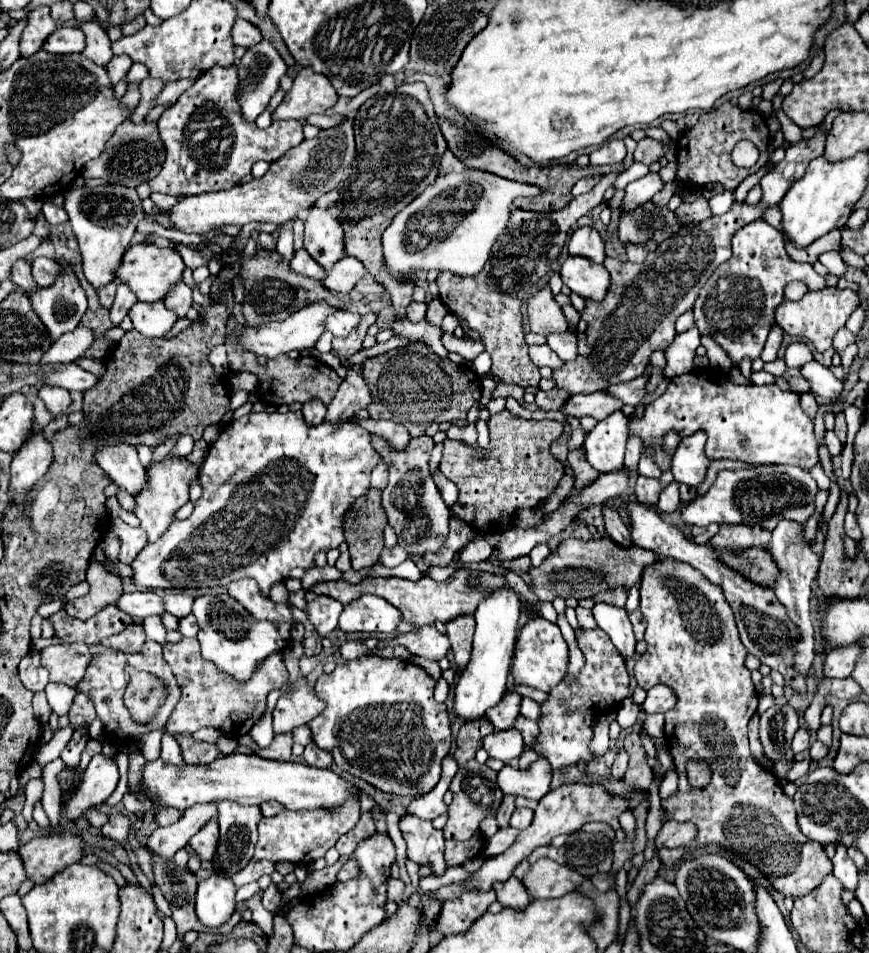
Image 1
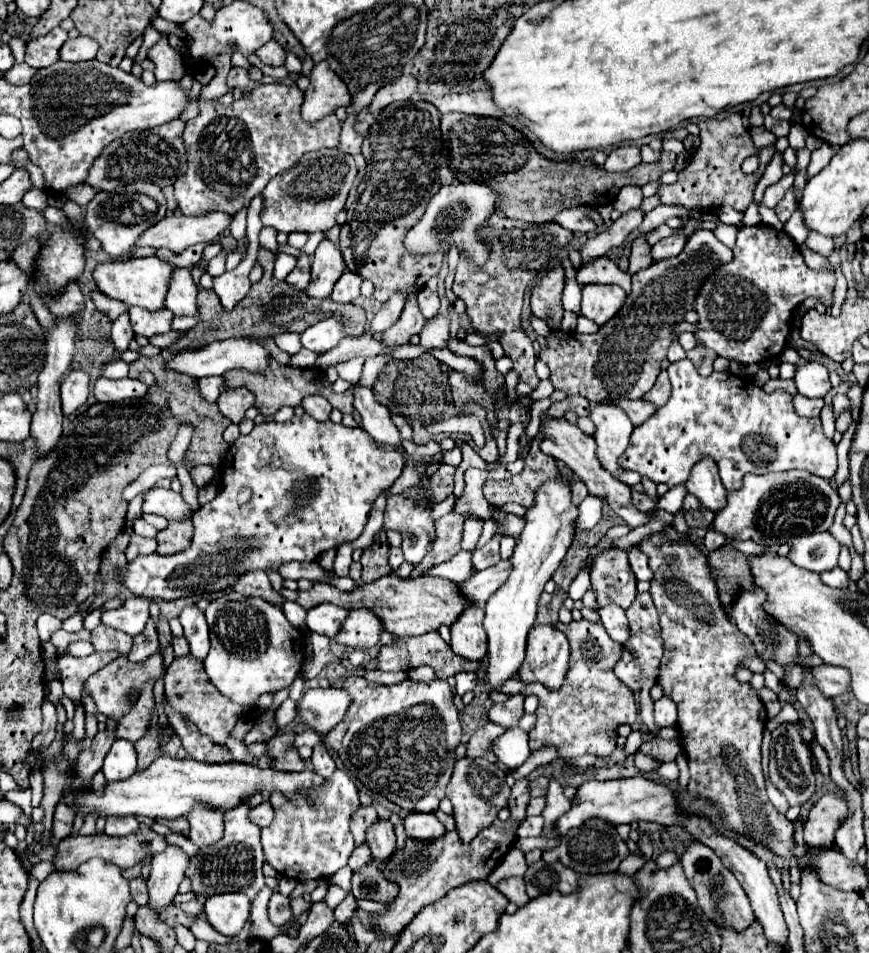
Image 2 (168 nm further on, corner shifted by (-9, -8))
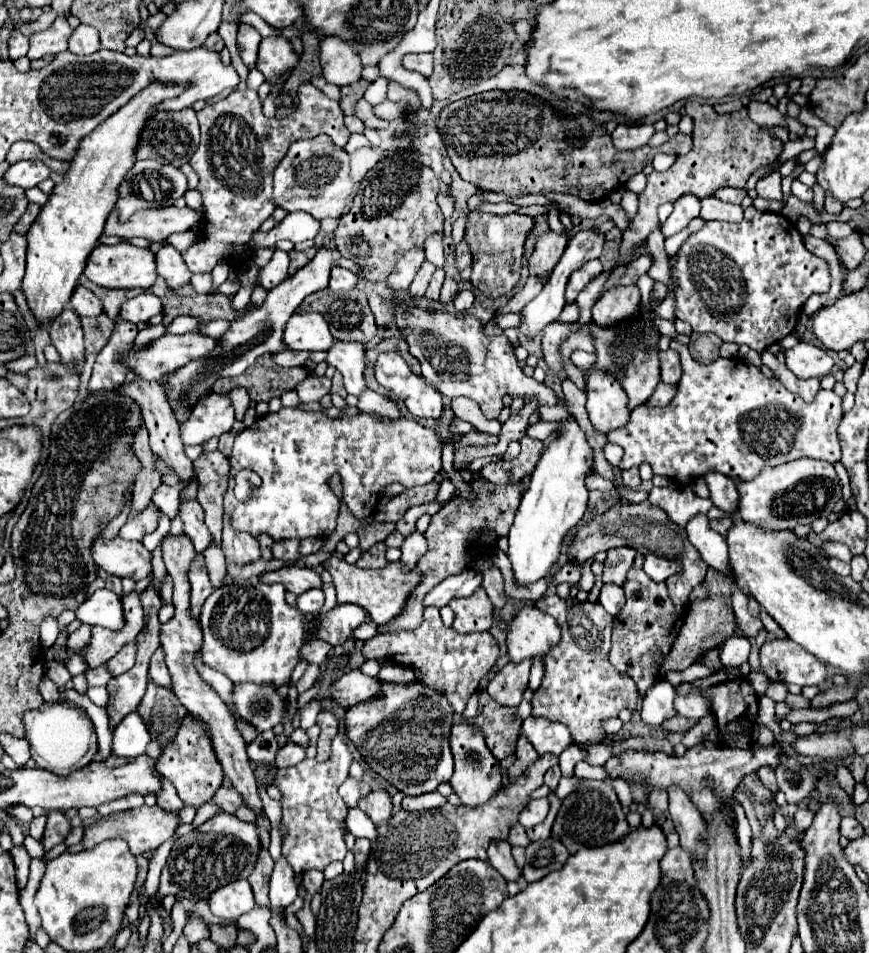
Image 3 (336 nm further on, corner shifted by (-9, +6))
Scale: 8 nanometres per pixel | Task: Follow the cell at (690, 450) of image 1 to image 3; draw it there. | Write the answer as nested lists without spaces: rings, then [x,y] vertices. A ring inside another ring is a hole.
[[[704,474],[704,480],[708,484],[710,490],[710,500],[714,502],[716,508],[734,514],[736,512],[736,504],[738,504],[738,490],[736,490],[736,482],[732,478],[726,478],[724,474]]]

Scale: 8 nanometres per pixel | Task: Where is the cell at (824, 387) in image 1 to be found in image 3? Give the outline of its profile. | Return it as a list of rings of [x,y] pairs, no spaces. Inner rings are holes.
[[[798,342],[794,348],[786,350],[786,366],[798,378],[824,378],[834,368],[832,356],[808,342]]]

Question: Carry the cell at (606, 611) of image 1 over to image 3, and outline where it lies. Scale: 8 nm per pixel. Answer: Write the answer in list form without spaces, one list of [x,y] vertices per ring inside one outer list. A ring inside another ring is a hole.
[[[604,584],[598,596],[598,602],[610,616],[616,616],[624,606],[624,590],[616,584]]]

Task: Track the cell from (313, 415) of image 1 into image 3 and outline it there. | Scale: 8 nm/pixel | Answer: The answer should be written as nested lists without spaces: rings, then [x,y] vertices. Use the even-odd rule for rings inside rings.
[[[314,372],[302,380],[298,386],[296,386],[296,392],[298,392],[298,398],[300,402],[304,404],[310,404],[310,402],[320,402],[322,396],[330,394],[330,380],[326,376],[316,376]]]

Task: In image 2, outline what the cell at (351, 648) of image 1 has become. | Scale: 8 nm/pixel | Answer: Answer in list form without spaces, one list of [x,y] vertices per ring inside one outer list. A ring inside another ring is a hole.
[[[372,670],[372,672],[366,672],[364,674],[366,680],[370,682],[376,682],[376,684],[396,684],[396,682],[402,682],[406,678],[406,672],[380,672],[380,670]]]

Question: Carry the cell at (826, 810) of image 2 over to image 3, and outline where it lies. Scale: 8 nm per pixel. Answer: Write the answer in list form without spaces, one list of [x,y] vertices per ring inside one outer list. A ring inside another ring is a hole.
[[[798,810],[798,812],[794,814],[792,832],[794,832],[794,834],[802,834],[804,830],[808,830],[808,826],[812,824],[812,818],[814,818],[814,812],[812,812],[812,810]]]

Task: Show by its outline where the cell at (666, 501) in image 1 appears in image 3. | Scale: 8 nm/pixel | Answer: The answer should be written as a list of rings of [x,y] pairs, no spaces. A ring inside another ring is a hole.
[[[696,514],[688,520],[686,532],[692,546],[702,554],[702,558],[708,562],[708,566],[716,568],[718,572],[730,572],[728,566],[728,546],[722,536],[710,530],[706,514]]]

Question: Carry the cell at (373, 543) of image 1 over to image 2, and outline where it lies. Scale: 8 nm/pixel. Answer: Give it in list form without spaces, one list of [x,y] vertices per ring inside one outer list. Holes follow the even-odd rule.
[[[380,532],[380,540],[364,550],[362,554],[362,582],[374,582],[392,572],[388,564],[388,542],[386,532]]]

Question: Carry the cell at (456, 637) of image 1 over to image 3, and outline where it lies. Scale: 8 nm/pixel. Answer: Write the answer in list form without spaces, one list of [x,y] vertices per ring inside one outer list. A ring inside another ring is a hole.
[[[484,588],[476,590],[468,598],[458,598],[450,602],[450,608],[454,610],[456,618],[452,628],[460,634],[470,634],[470,632],[486,632],[492,626],[494,618],[494,606],[490,598],[486,596]]]

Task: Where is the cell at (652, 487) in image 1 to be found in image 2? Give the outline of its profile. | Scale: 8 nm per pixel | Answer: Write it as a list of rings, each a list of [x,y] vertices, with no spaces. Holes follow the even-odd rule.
[[[632,490],[632,504],[634,504],[640,512],[650,512],[650,510],[656,506],[656,502],[658,502],[658,500],[648,498],[644,492],[636,492],[636,490]]]

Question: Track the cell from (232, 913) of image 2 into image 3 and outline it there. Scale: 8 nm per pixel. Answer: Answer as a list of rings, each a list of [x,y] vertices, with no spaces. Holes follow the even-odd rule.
[[[236,880],[228,886],[222,886],[220,890],[210,894],[210,910],[218,918],[226,922],[234,922],[238,916],[250,912],[254,908],[254,896],[248,880]]]

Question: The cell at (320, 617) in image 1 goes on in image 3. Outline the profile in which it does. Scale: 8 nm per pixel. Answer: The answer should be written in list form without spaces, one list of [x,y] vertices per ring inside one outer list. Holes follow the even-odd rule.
[[[312,588],[298,596],[298,610],[300,612],[320,612],[324,606],[324,592],[318,588]]]

